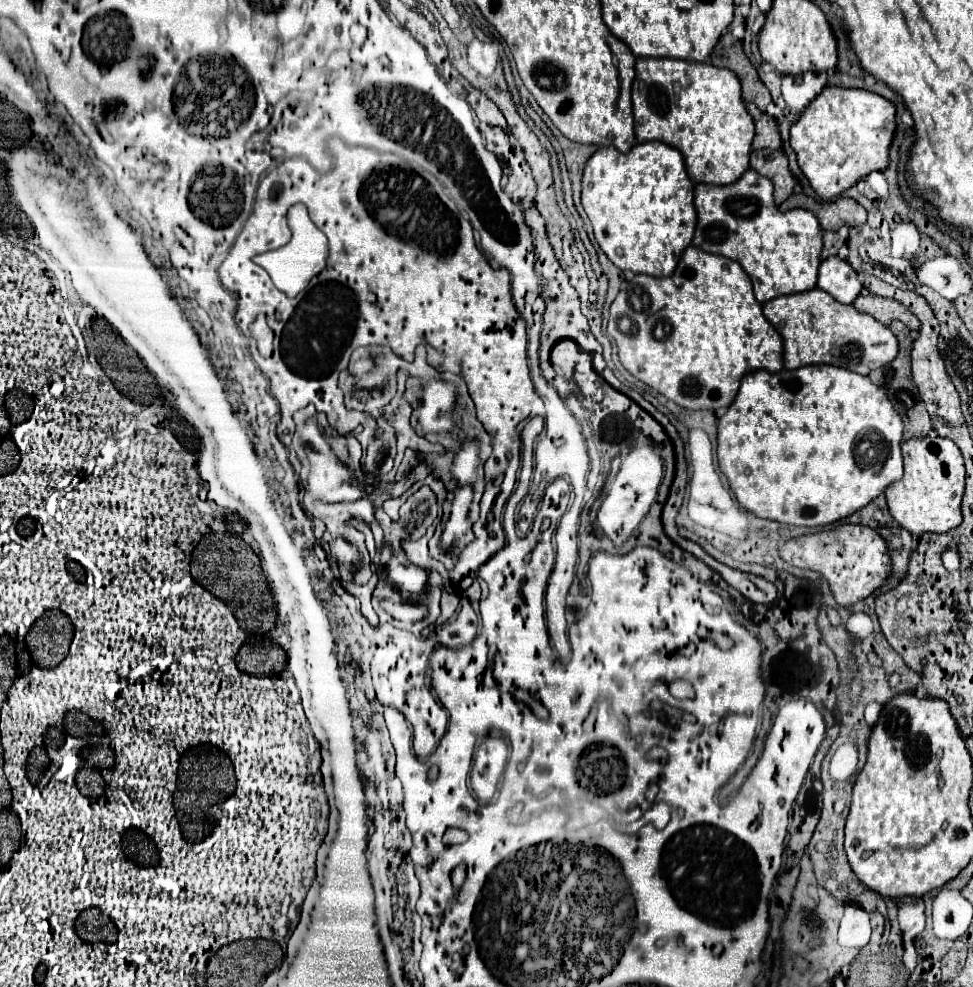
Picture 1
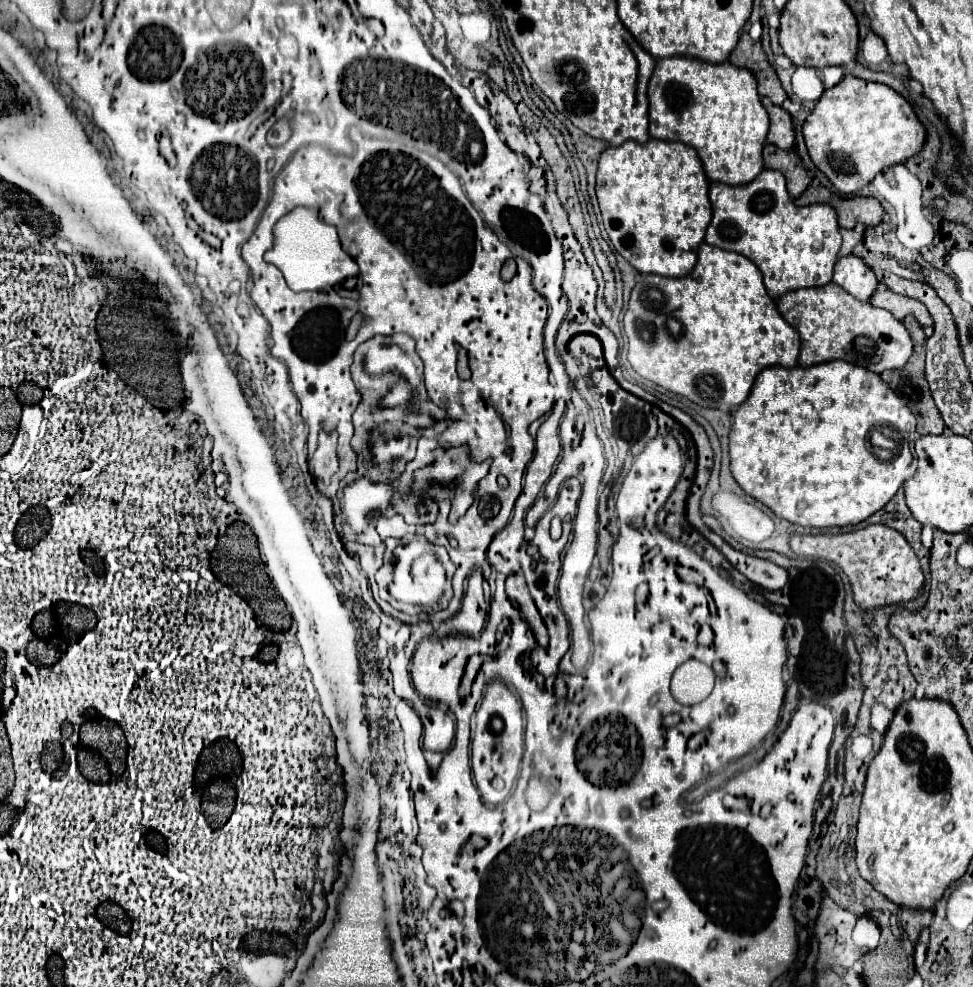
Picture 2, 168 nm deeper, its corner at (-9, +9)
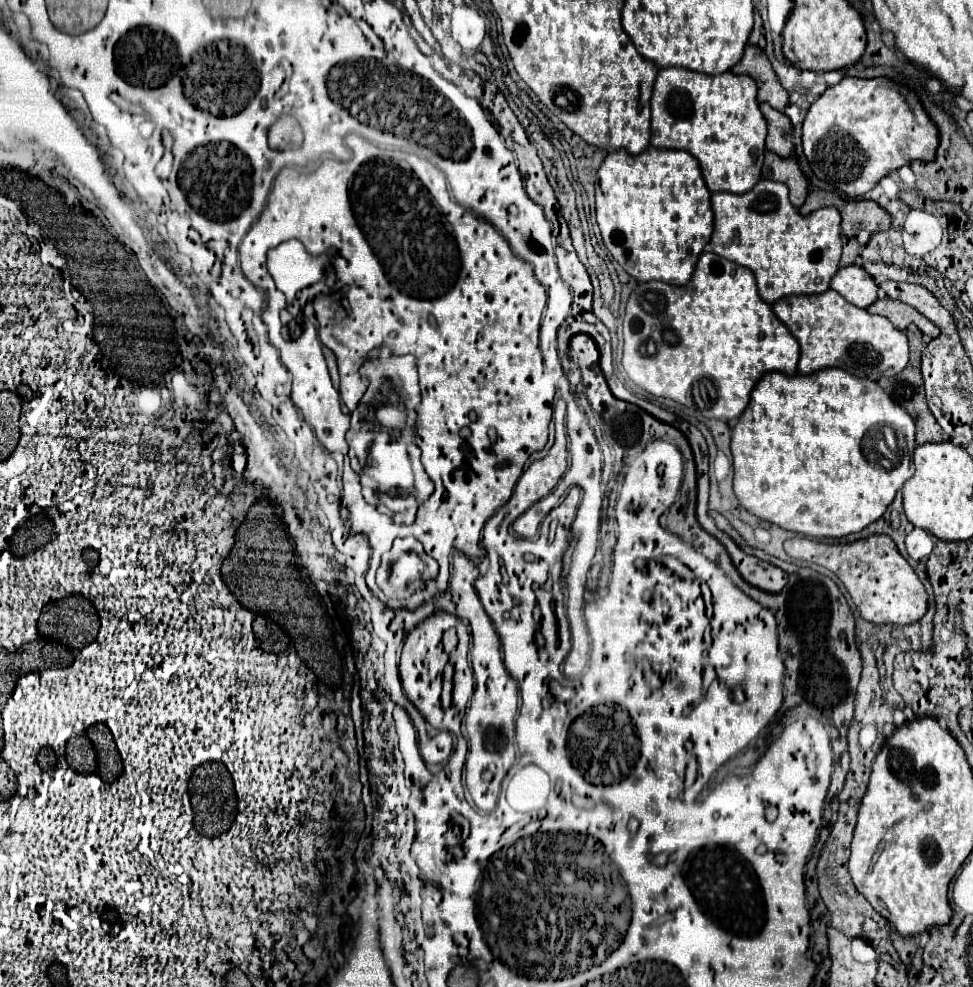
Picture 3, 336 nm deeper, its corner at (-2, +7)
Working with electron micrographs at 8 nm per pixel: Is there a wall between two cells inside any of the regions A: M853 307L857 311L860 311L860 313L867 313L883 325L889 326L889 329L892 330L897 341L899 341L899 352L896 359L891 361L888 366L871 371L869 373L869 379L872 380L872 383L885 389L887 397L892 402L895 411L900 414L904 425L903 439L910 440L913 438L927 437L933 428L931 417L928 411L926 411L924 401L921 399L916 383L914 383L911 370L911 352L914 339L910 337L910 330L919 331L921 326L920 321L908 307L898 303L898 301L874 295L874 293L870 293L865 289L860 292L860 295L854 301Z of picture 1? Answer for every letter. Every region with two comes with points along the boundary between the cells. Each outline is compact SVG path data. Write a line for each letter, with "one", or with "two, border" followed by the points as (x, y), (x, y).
A: two, border (889, 326), (896, 319), (911, 329)

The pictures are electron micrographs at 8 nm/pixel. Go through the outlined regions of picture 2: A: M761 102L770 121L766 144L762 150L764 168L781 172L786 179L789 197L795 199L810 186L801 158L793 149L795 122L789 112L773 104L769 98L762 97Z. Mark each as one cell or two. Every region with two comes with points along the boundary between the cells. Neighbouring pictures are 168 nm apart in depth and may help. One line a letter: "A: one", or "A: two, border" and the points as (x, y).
A: two, border (766, 143), (776, 144), (784, 149), (792, 148)

